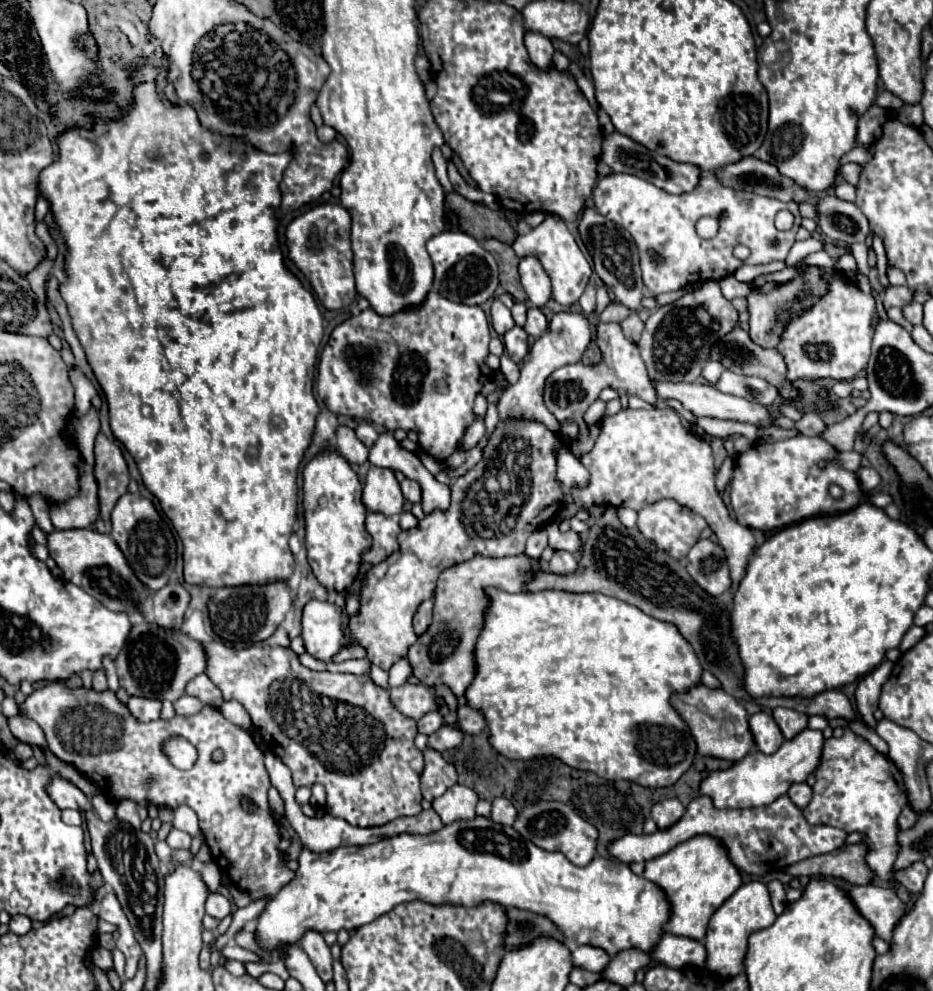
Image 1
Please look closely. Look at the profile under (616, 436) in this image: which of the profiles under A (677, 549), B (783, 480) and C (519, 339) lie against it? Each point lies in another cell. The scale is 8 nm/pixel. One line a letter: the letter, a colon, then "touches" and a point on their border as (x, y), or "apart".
A: touches (678, 503)
B: touches (738, 521)
C: apart

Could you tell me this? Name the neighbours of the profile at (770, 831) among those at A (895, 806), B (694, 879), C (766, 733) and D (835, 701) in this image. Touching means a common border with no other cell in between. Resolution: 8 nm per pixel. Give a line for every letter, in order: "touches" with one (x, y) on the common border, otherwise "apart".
A: touches (822, 823)
B: touches (693, 837)
C: apart
D: apart

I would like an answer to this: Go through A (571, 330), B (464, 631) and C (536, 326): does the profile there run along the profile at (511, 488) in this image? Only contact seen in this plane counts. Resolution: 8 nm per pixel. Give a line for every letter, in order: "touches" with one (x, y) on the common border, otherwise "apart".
A: touches (532, 419)
B: touches (469, 559)
C: apart

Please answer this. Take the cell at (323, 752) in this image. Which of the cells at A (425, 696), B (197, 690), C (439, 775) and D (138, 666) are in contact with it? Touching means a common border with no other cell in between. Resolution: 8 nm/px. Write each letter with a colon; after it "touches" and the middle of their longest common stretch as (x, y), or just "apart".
A: touches (398, 709)
B: touches (209, 678)
C: touches (420, 776)
D: touches (205, 656)

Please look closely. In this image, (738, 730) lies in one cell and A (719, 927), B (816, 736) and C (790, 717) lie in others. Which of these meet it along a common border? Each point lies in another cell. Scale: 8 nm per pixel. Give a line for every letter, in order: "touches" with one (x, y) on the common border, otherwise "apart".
A: apart
B: touches (743, 757)
C: apart

